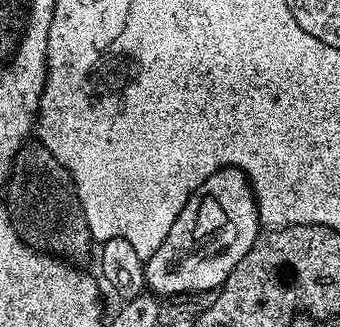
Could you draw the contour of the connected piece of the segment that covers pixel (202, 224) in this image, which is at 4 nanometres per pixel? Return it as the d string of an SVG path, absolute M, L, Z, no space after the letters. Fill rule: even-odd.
M224 166L222 170L213 172L199 194L200 199L184 210L183 218L173 220L173 228L169 230L169 236L165 236L161 248L146 259L143 277L150 293L156 296L218 291L261 233L255 192L242 170Z

